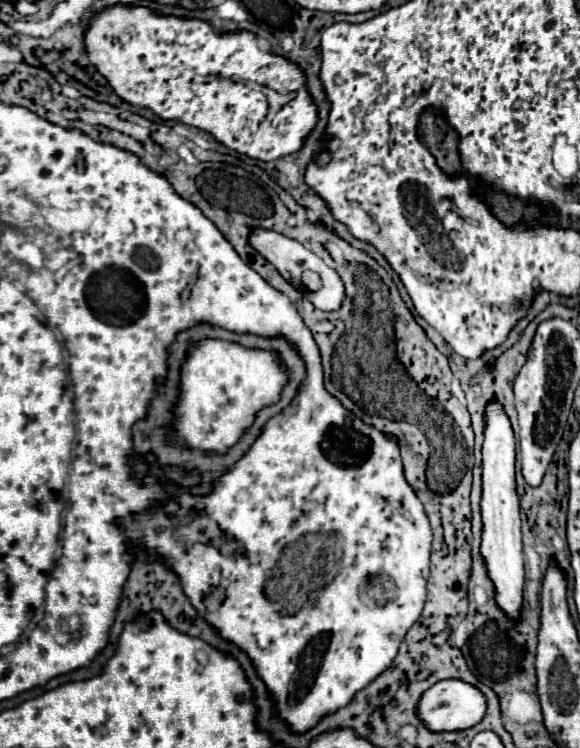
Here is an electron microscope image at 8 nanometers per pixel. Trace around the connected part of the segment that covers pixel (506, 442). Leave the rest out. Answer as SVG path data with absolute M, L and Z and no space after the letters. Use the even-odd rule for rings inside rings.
M497 398L485 406L483 428L483 494L481 494L481 556L487 566L487 576L495 586L495 604L507 618L519 622L523 608L523 552L521 552L521 518L519 498L515 490L515 436L511 420Z

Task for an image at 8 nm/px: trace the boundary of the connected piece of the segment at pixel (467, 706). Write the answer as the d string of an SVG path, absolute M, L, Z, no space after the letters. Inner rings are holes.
M441 680L423 692L417 706L417 718L431 732L453 732L471 728L477 722L481 722L481 718L485 716L485 708L487 708L485 696L475 686L461 680Z

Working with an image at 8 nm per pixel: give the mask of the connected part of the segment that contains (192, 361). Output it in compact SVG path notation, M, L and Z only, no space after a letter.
M203 340L193 344L181 370L181 396L175 408L177 422L173 442L197 450L227 452L243 430L251 426L257 410L279 400L287 370L273 352L247 350L225 340Z

